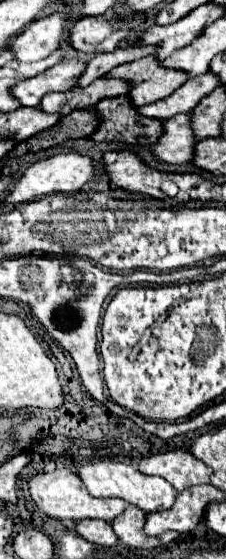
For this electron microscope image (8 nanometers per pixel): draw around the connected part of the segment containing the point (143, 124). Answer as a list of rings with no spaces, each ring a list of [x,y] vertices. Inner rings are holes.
[[[128,96],[106,98],[94,106],[100,118],[98,130],[90,136],[94,142],[126,142],[132,146],[150,146],[162,134],[162,122],[138,116]]]

